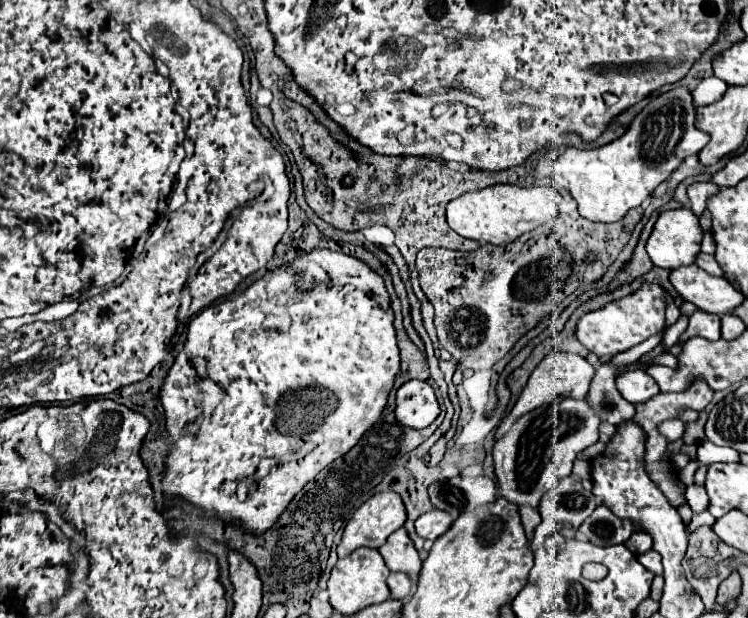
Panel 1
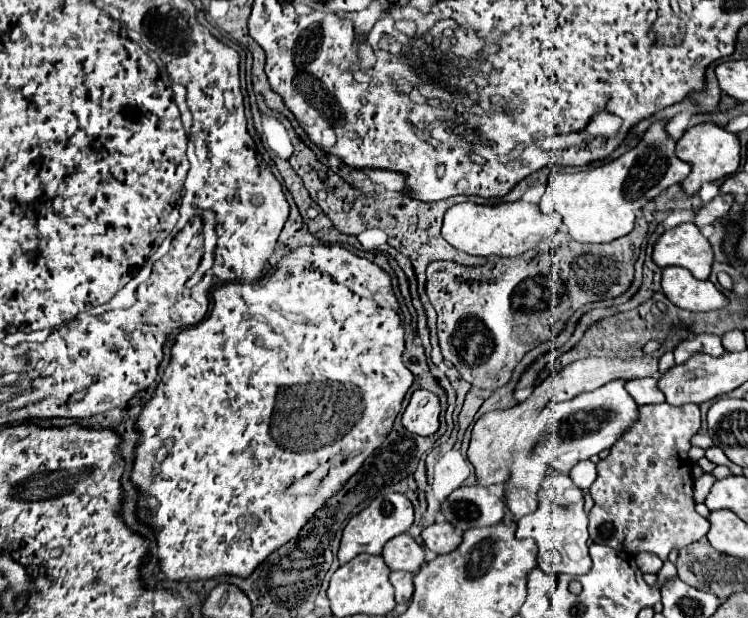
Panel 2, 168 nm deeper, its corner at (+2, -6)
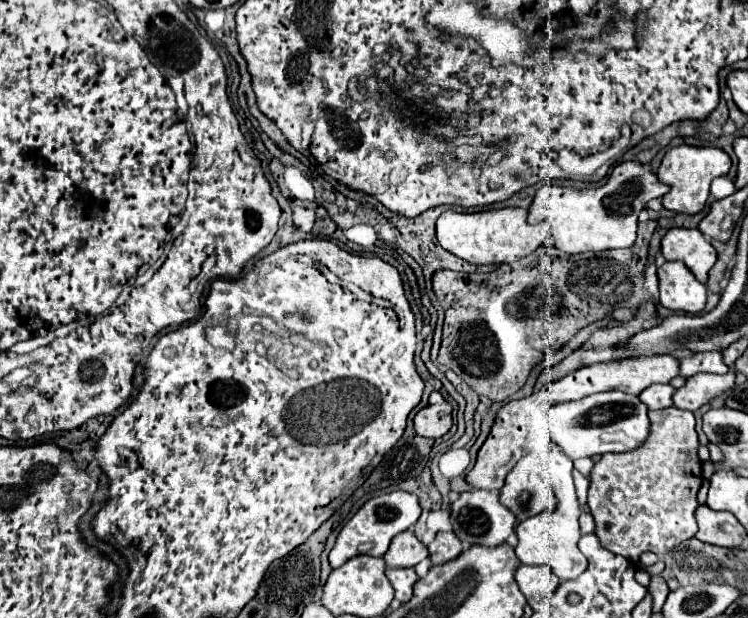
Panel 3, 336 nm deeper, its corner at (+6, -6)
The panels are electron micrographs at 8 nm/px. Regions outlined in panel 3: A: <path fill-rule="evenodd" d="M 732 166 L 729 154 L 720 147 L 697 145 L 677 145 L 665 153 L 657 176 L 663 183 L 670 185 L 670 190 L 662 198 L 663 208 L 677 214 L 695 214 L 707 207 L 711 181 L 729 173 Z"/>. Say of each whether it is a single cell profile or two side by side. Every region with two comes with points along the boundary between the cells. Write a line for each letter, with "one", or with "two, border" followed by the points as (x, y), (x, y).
A: one

